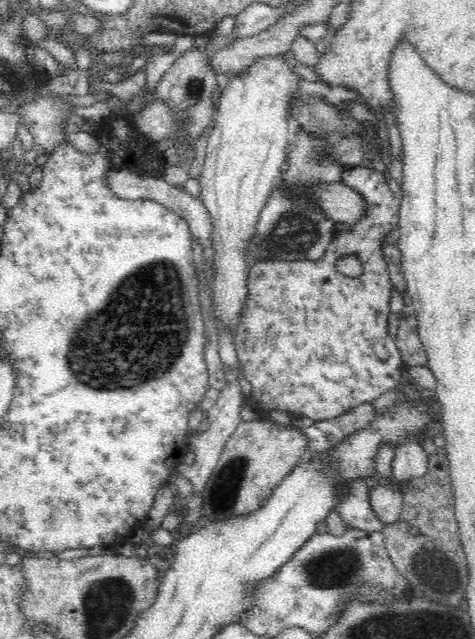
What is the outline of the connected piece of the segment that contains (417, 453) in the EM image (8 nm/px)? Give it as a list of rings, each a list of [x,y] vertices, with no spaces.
[[[403,442],[395,449],[390,477],[399,483],[423,477],[428,471],[428,465],[428,455],[419,442]]]

